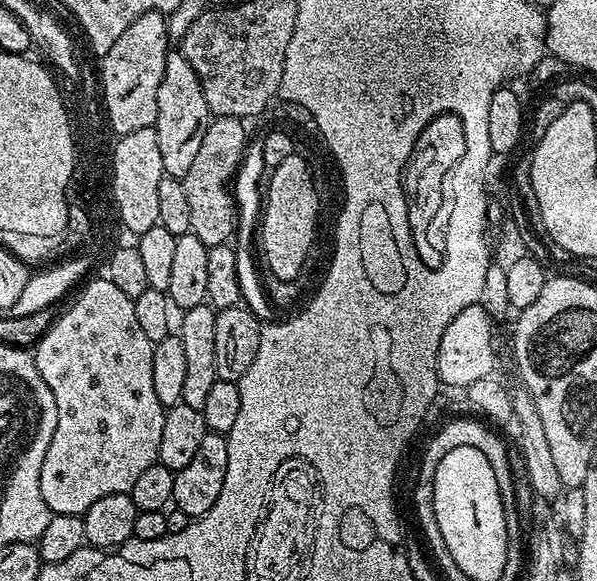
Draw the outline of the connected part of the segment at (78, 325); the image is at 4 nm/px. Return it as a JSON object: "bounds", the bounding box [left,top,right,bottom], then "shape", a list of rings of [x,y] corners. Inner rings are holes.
{"bounds":[34,279,166,517],"shape":[[[103,279],[92,281],[88,286],[75,294],[76,302],[69,307],[65,313],[61,312],[52,326],[46,331],[44,338],[34,347],[34,356],[38,372],[46,381],[46,387],[54,391],[54,403],[58,403],[58,427],[54,427],[54,439],[50,439],[50,447],[46,447],[46,459],[42,459],[42,499],[46,499],[46,507],[55,515],[74,515],[79,517],[98,499],[106,499],[106,495],[118,495],[119,493],[131,493],[134,482],[142,476],[146,467],[157,464],[160,455],[160,444],[162,443],[162,423],[166,407],[158,403],[158,395],[154,392],[154,367],[152,366],[153,341],[146,339],[142,332],[142,326],[134,315],[134,300],[127,297],[114,283]]]}

